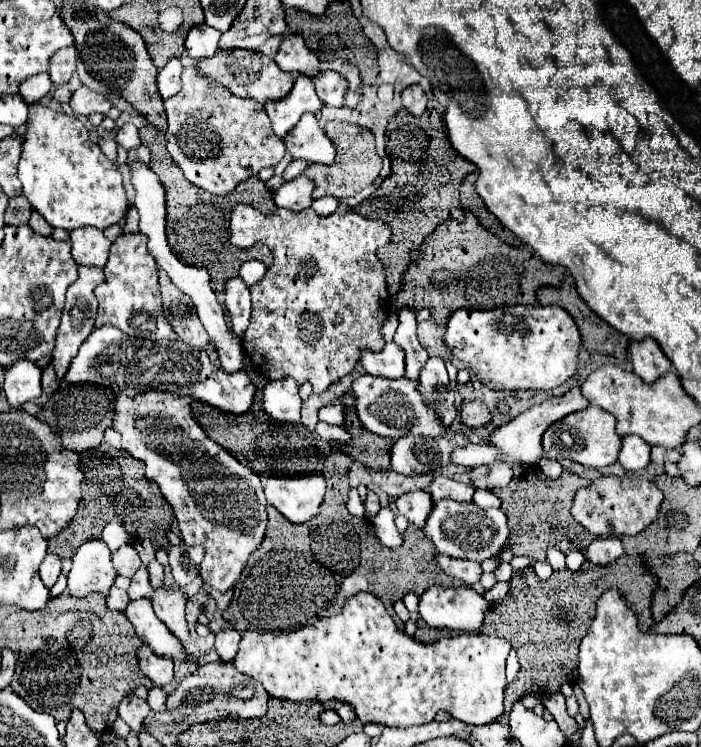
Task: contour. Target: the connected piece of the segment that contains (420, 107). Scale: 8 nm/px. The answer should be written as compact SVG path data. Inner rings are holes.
M410 85L402 91L402 101L404 101L404 107L414 115L414 117L420 117L424 111L426 111L426 95L422 91L420 85Z

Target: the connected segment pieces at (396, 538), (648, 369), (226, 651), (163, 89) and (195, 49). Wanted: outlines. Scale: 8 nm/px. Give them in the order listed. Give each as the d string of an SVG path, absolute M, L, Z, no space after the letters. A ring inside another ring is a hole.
M382 507L378 515L372 519L376 527L376 535L386 547L400 547L402 545L402 535L394 525L394 513L388 507Z
M650 337L630 343L628 351L630 351L632 365L634 365L634 373L644 383L652 383L652 381L656 381L658 377L662 377L664 373L668 373L672 369L668 357L662 353L658 343Z
M220 629L214 633L216 635L216 651L222 661L234 661L238 653L238 643L240 643L240 633L236 629Z
M170 59L164 69L160 69L158 73L158 89L160 89L160 95L162 99L170 99L172 95L176 95L182 87L180 83L180 73L182 73L182 63L180 59Z
M196 25L190 29L186 37L186 51L190 53L192 59L208 59L218 51L218 41L220 41L220 31L202 25Z

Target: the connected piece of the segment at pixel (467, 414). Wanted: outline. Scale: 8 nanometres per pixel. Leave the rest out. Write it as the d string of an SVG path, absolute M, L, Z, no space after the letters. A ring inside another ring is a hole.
M469 402L464 404L460 413L458 413L460 421L466 425L466 427L472 427L472 429L478 429L478 427L486 427L492 423L492 413L487 409L485 404L480 402Z

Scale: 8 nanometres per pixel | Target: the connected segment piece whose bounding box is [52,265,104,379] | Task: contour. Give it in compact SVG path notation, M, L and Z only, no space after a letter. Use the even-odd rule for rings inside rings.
M82 265L82 267L78 267L78 279L66 291L66 305L62 311L62 323L58 327L58 337L56 337L54 357L52 357L52 365L60 379L62 379L62 373L66 373L66 365L70 365L70 361L76 357L80 345L94 331L94 319L96 319L96 311L98 311L98 299L94 295L94 287L100 285L102 281L104 281L102 269Z

